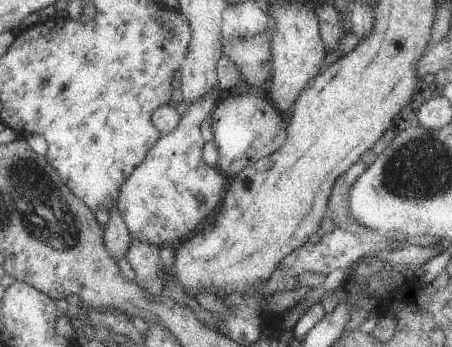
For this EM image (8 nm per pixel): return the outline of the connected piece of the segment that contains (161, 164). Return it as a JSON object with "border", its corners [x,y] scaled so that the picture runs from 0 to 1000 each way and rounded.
{"border":[[[480,239],[462,265],[456,265],[445,282],[434,282],[434,291],[416,303],[398,334],[392,363],[376,383],[352,389],[352,398],[316,452],[312,473],[290,493],[290,501],[265,536],[257,597],[261,614],[268,614],[270,637],[285,666],[290,689],[312,689],[350,712],[356,706],[385,709],[420,680],[418,674],[427,663],[436,669],[436,646],[456,622],[462,625],[462,611],[476,605],[476,591],[491,576],[502,536],[502,513],[480,484],[449,467],[451,409],[440,386],[440,354],[462,334],[496,271],[496,259],[485,254]]]}

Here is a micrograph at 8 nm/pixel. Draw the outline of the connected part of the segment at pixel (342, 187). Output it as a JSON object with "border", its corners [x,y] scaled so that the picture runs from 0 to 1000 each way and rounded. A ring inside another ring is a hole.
{"border":[[[794,461],[781,470],[759,501],[748,507],[735,539],[719,617],[746,657],[788,677],[803,674],[812,657],[783,637],[781,625],[774,625],[774,605],[765,591],[765,571],[774,536],[781,533],[794,499],[808,487],[808,478]]]}

